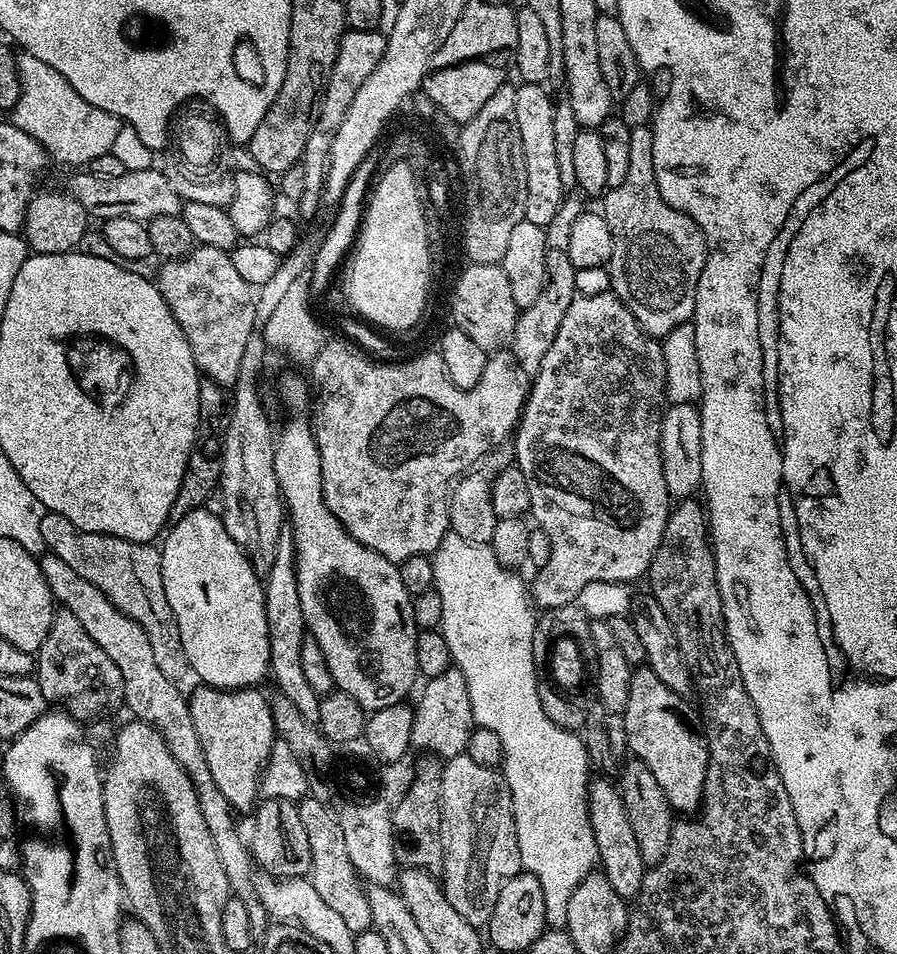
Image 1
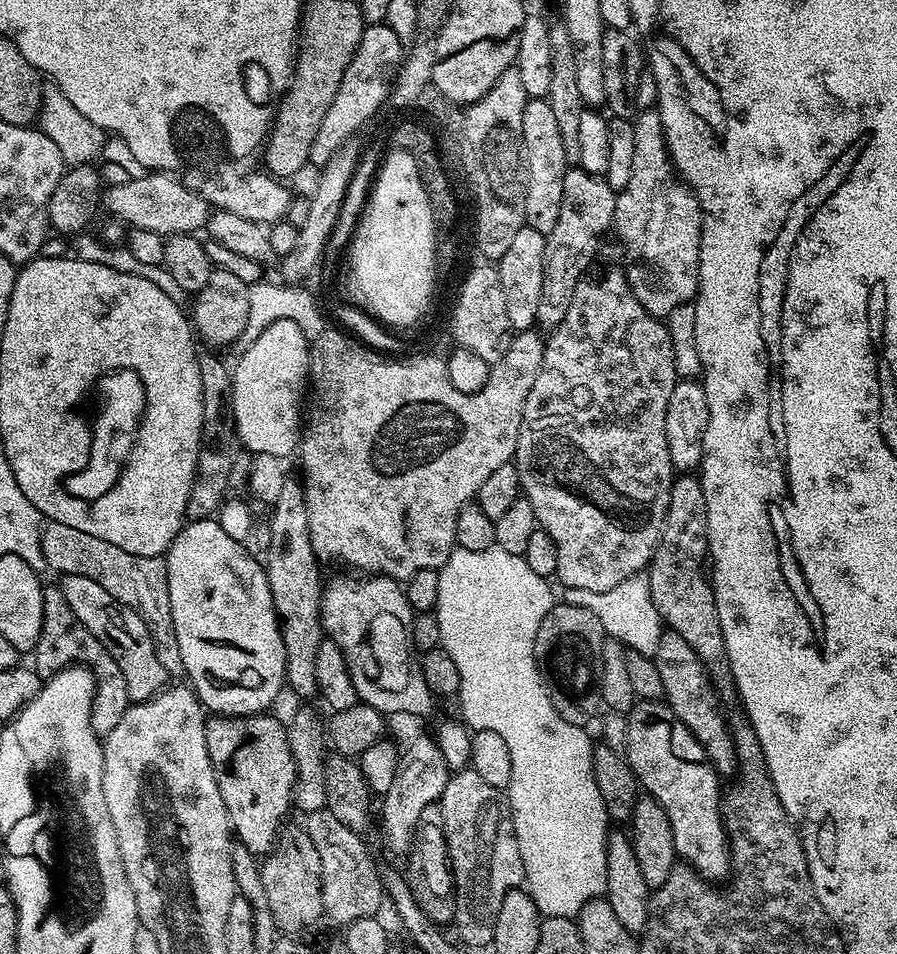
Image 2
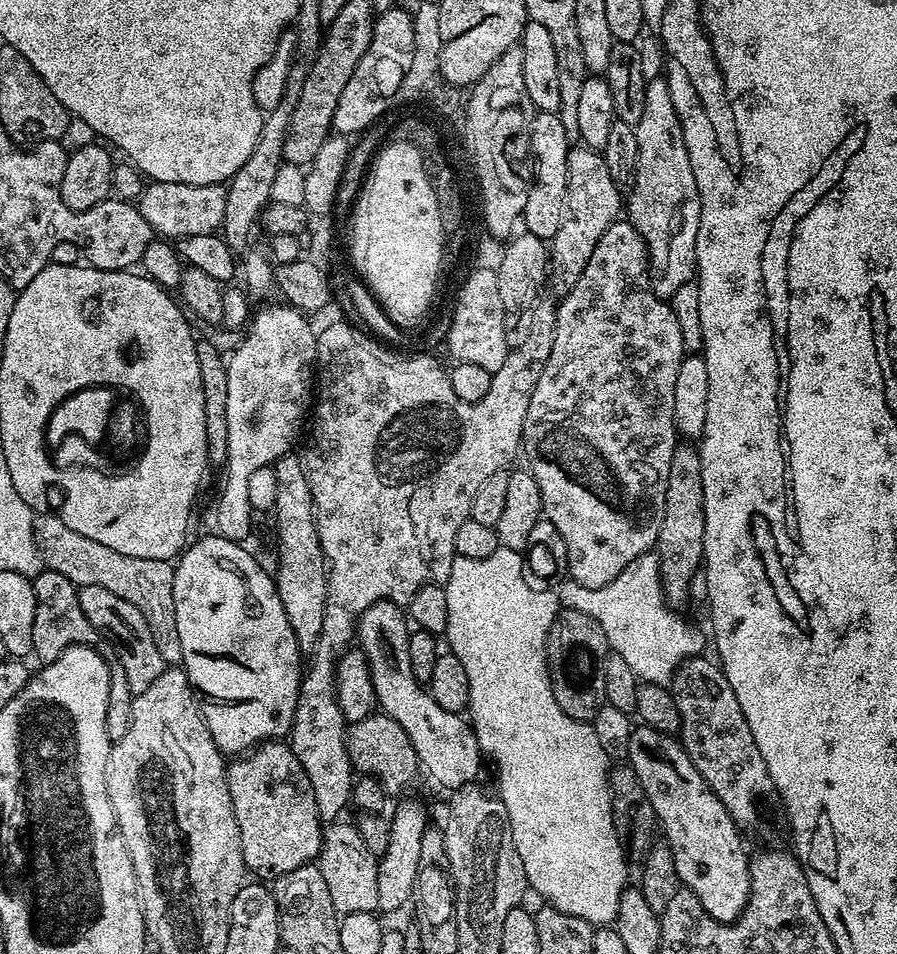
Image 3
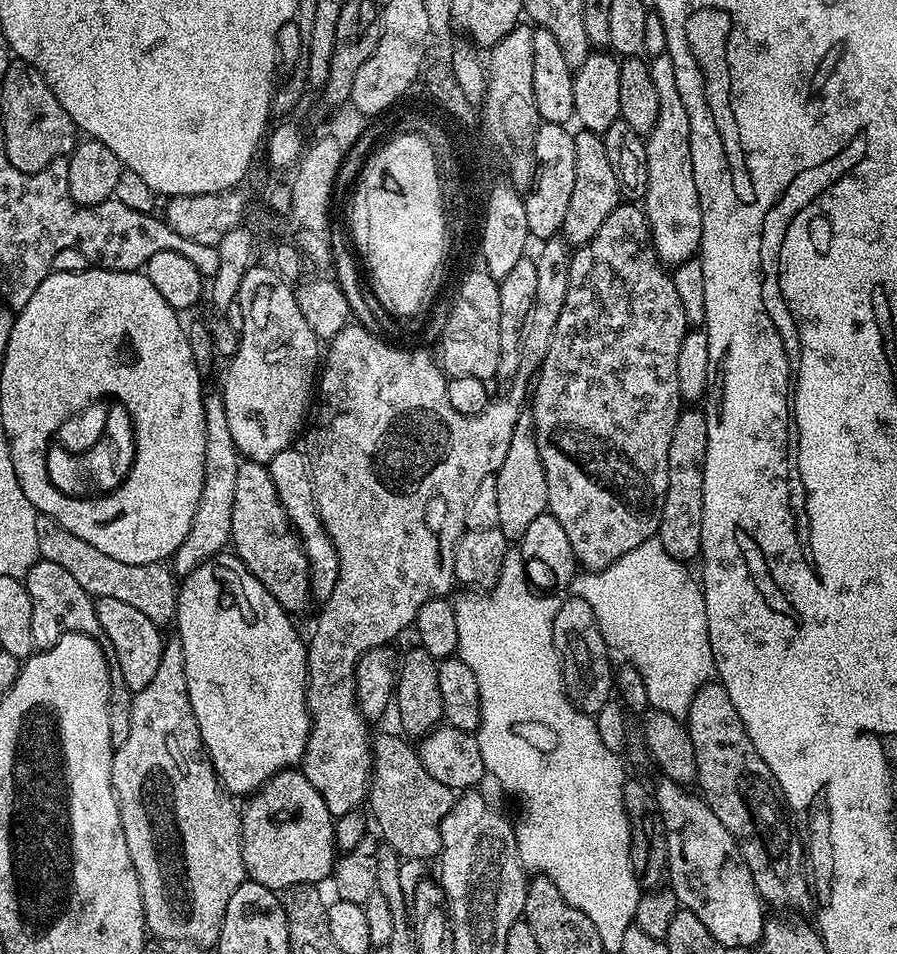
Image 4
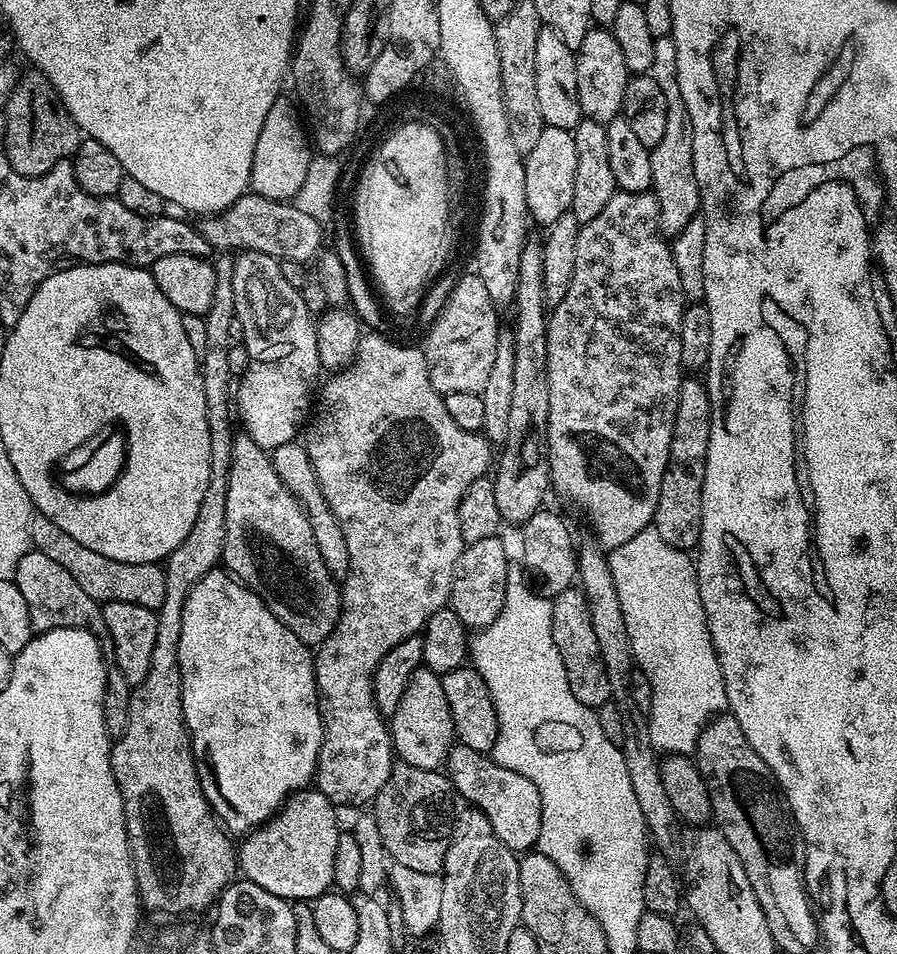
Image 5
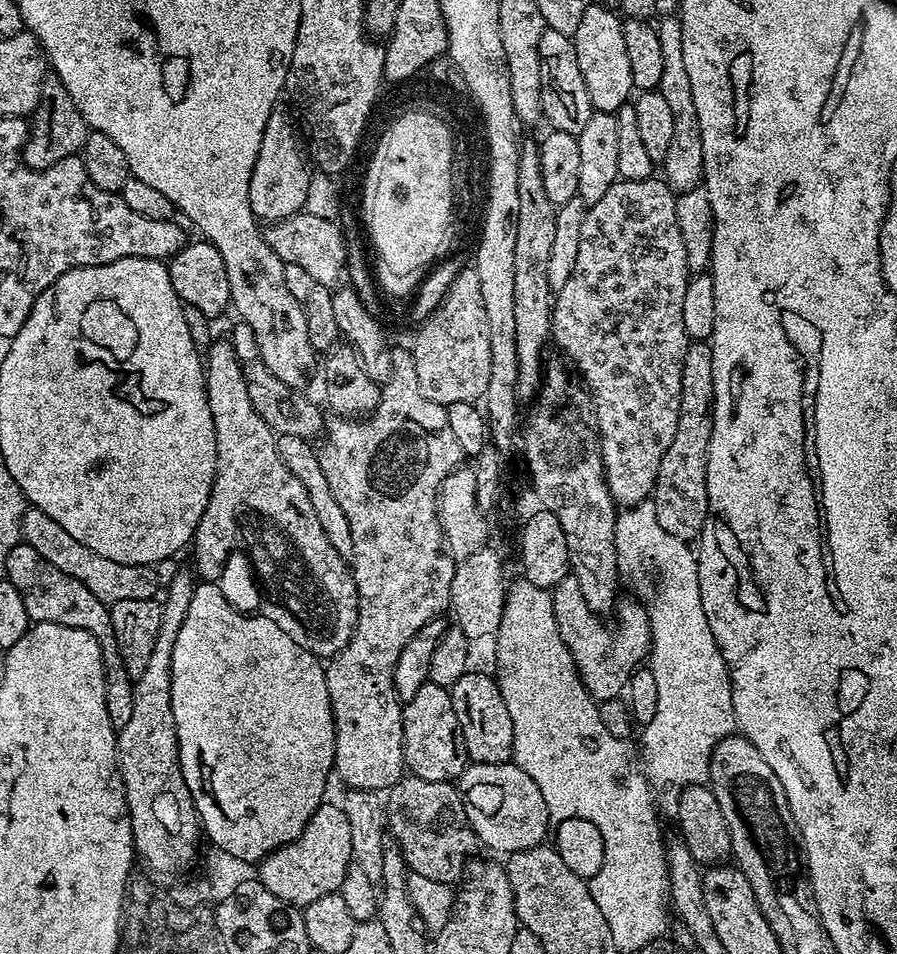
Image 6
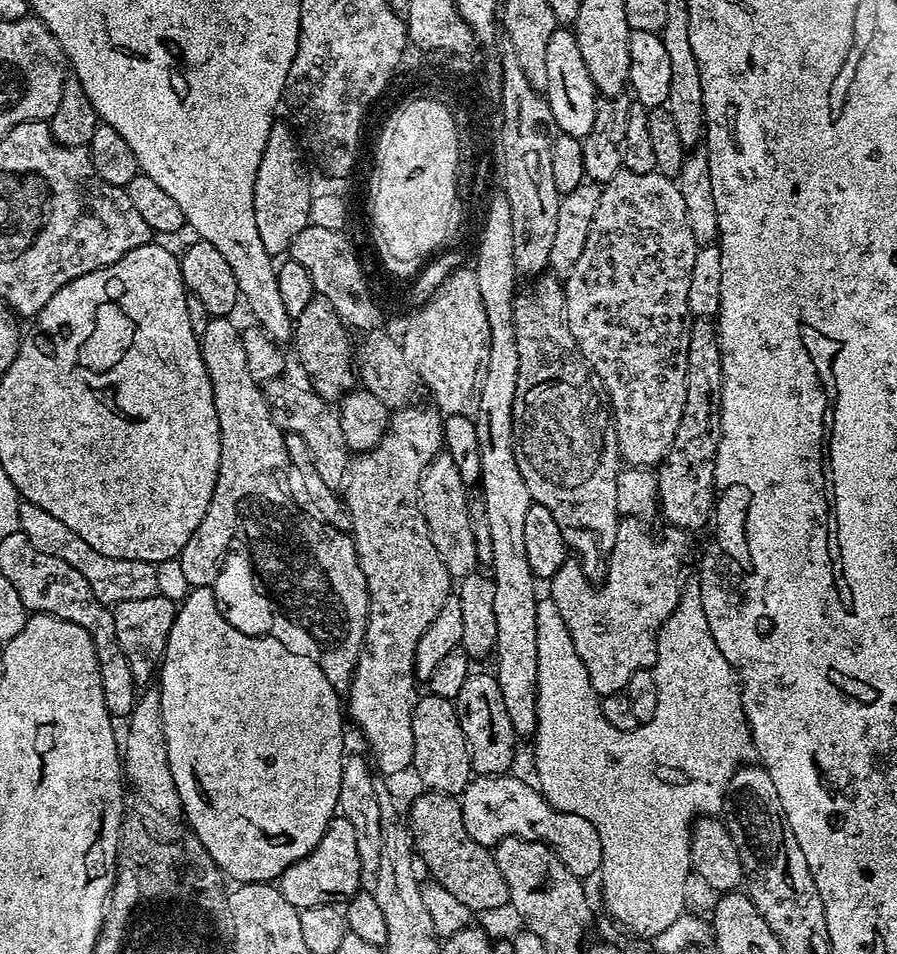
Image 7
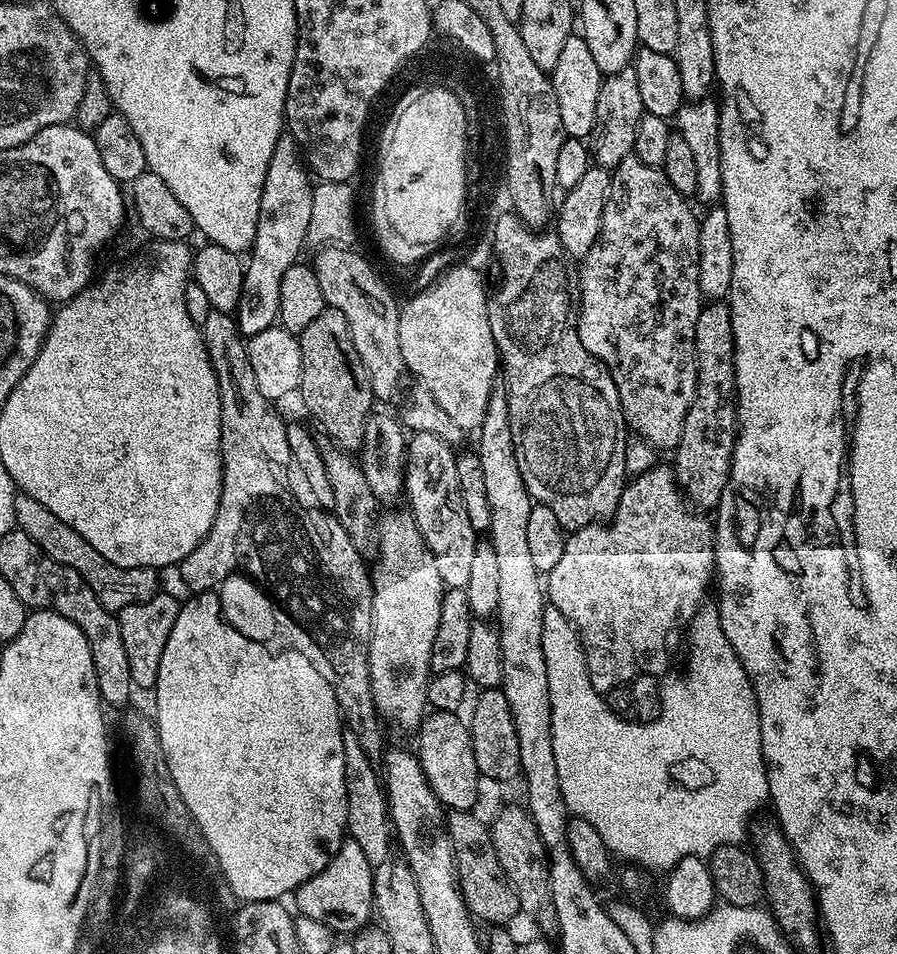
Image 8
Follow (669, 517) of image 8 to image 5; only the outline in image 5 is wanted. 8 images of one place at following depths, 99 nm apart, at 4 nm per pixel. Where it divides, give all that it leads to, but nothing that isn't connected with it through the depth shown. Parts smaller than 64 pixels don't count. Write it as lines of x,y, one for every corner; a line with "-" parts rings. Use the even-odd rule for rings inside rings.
579,587
562,590
562,594
551,597
552,633
554,646
562,654
562,666
566,666
566,679
570,681
570,691
582,706
599,710
611,701
610,678
606,678
604,663
598,650
598,638
594,638
594,626
590,622
588,600

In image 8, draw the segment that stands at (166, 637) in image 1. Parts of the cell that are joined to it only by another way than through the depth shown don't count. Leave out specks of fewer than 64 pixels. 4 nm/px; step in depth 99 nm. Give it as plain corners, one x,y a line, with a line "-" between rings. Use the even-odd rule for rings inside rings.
17,494
14,498
14,518
16,528
34,542
38,542
38,546
42,546
42,550
50,554
54,562
62,562
62,566
70,566
70,570
78,570
78,574
86,578
90,590
98,594
98,602
102,602
106,610
118,614
126,606
146,602
156,595
158,591
157,569
123,568
114,566
114,562
106,562
106,558
102,558
102,554
98,554
98,550
94,550
94,546
90,546
90,542
86,542
86,538
82,538
78,530
66,526
66,522
61,522
55,514
46,510
42,502
23,494

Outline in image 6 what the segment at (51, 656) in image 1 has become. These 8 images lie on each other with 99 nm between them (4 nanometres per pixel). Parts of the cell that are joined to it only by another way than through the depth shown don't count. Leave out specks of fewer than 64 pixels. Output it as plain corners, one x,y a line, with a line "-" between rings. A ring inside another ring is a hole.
23,542
16,544
14,550
6,558
6,570
3,575
22,594
22,603
26,606
29,621
37,624
61,624
78,630
86,630
100,643
104,653
104,689
106,690
106,714
110,714
112,727
119,730
130,722
130,713
134,711
134,683
126,674
126,666
122,666
122,654
118,650
118,638
114,638
114,626
109,605
103,604
78,578
70,578
70,574
58,570
51,562
46,562
34,546

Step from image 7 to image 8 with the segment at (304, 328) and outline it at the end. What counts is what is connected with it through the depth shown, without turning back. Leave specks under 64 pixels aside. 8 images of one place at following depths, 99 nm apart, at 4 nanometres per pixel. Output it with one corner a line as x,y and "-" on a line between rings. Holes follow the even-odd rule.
326,306
306,330
299,332
298,339
301,348
298,397
337,447
348,452
357,451
365,432
365,422
373,411
375,396
362,360
354,349
346,318
341,311

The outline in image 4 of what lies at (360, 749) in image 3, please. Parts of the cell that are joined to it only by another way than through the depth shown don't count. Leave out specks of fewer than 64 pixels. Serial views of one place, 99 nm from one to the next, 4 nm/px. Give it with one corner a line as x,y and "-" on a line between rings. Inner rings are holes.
380,736
371,741
372,770
366,804
372,807
370,816
384,835
383,843
394,846
400,857
405,861
428,860
431,856
433,859
440,854
442,818
450,814
454,792
430,778
426,766
422,766
419,751
400,736

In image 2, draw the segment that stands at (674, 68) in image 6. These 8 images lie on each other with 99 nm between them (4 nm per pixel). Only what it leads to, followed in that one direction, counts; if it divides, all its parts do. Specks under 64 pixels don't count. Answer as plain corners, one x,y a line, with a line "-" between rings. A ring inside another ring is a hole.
644,110
632,120
634,126
634,163
630,182
616,194
612,228
620,235
624,247
622,267
628,278
628,285
642,302
644,309
657,318
666,318
674,306
689,303
700,286
700,225
702,213
700,203
692,189
680,179
676,167
672,165
672,155
668,152
666,134
659,111

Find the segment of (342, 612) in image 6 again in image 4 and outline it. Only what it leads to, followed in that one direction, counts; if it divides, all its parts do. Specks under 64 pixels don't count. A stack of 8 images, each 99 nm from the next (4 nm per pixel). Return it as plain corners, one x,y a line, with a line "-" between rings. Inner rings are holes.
244,460
238,470
230,544
235,555
248,567
250,574
254,574
254,578
258,578
258,582
262,582
262,586
270,590
272,597
289,614
304,612
308,603
313,603
312,579
304,543
292,528
286,510
282,510
278,490
274,490
274,482
270,482
267,467
252,460

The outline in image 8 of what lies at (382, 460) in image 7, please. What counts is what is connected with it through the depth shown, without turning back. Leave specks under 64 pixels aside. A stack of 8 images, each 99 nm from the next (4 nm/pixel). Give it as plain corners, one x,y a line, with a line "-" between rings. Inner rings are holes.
411,511
404,512
388,512
379,517
378,535
375,537
374,555
376,554
376,568
371,569
372,577
372,637
370,638
370,646
368,647
368,661
370,662
370,690
374,698
374,706
380,714
381,721
397,724
404,732
415,733
420,727
420,723
429,711
428,703
428,681
432,672
432,663
430,662
430,654
434,650
434,634
438,634
438,618
442,614
442,598
446,591
442,582
442,574
438,574
438,562
434,562
434,554
430,554
430,550
426,546
426,542
422,538
422,534
418,530
416,520
413,518

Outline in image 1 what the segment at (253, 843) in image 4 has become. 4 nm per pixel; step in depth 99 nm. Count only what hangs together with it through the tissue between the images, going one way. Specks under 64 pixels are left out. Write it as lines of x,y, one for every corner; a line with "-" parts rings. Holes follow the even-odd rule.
198,686
187,697
190,718
194,718
194,730
198,730
198,742
206,753
206,766
214,777
214,786
226,794
226,802
237,813
251,813
260,796
260,777
276,743
274,718
271,716
269,697
260,690
250,688
209,688

